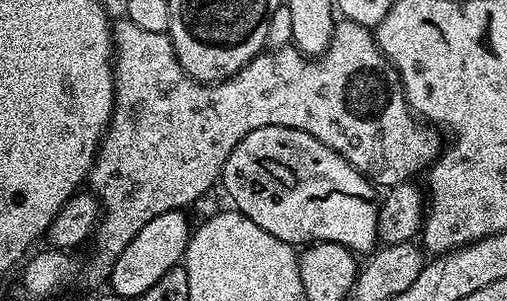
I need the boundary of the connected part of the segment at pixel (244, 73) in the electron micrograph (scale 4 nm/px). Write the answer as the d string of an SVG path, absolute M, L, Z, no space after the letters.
M120 18L120 21L115 21L112 24L112 43L115 56L112 69L112 89L116 91L112 103L112 117L108 123L108 129L104 131L104 136L100 140L100 146L96 149L96 161L92 163L92 169L88 171L86 181L87 187L91 194L96 197L99 207L102 209L102 215L99 217L95 233L90 240L92 261L85 268L83 265L82 268L82 280L84 278L88 284L101 283L103 285L107 281L118 254L122 254L122 250L126 250L126 246L130 246L134 234L138 234L138 230L142 230L142 226L146 226L146 222L150 222L150 218L158 218L158 214L166 212L187 209L199 196L213 191L214 185L212 183L215 180L217 183L221 179L224 163L226 158L230 158L234 146L238 146L238 142L254 130L262 130L266 126L282 126L283 128L302 130L306 134L318 138L318 142L330 146L330 150L334 150L342 158L346 158L346 162L350 162L352 167L364 173L373 185L380 187L381 184L381 189L384 190L392 188L396 184L411 181L415 177L412 176L415 172L421 171L420 173L423 173L442 151L439 136L441 133L435 127L425 126L421 123L412 109L408 107L408 100L404 96L404 85L400 82L400 75L396 72L396 67L385 58L383 50L376 45L373 29L363 28L346 19L341 19L337 23L336 29L332 32L330 46L319 58L309 58L294 46L265 50L254 57L249 64L239 68L232 76L227 76L225 80L215 82L193 80L192 77L186 74L186 70L182 70L172 45L172 39L167 32L153 34L150 30L138 30L138 26L134 26L134 22L130 22L127 18Z

